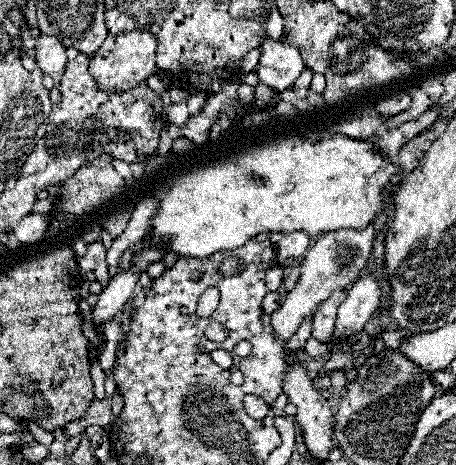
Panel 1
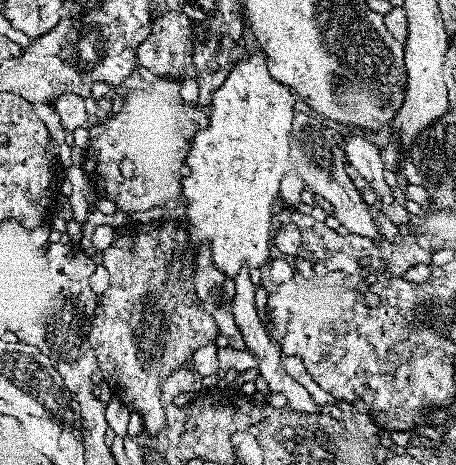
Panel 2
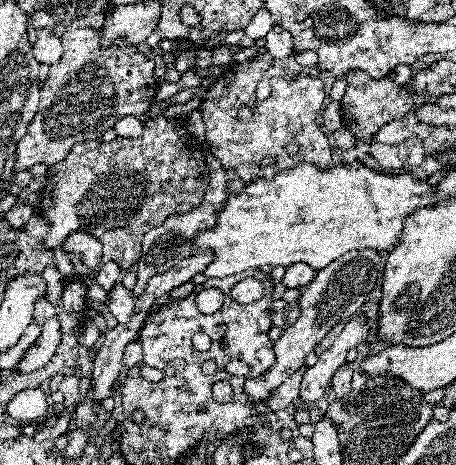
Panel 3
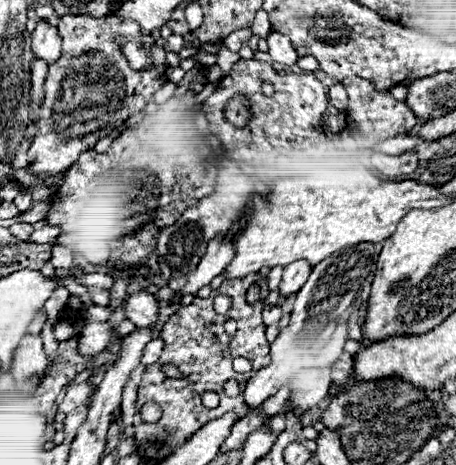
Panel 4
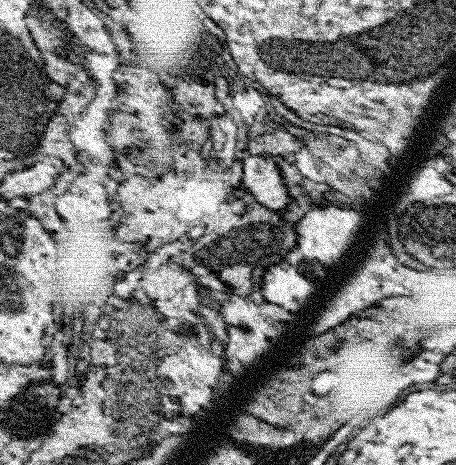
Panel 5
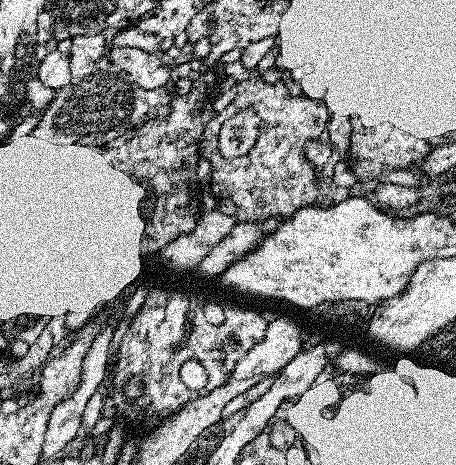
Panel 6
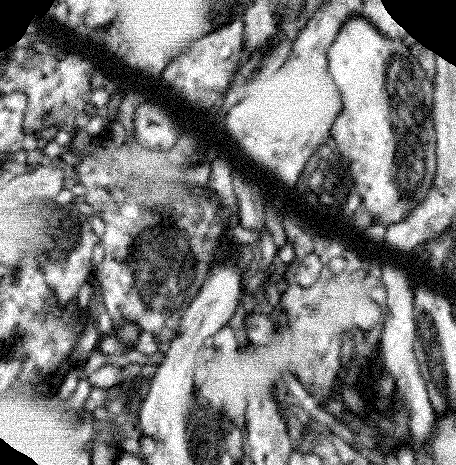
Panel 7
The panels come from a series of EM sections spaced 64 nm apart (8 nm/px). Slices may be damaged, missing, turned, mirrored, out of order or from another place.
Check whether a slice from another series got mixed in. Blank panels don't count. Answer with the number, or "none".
5

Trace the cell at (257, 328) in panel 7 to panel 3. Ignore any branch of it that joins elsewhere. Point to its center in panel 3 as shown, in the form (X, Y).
(122, 303)

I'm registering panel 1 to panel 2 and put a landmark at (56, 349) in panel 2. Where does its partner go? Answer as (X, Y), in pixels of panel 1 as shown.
(58, 134)

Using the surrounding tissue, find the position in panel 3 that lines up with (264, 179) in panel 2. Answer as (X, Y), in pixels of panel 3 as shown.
(296, 245)

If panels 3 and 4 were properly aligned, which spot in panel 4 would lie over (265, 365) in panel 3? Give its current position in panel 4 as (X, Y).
(265, 364)

